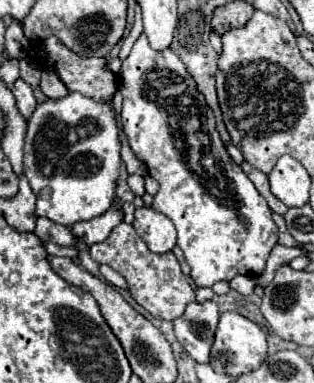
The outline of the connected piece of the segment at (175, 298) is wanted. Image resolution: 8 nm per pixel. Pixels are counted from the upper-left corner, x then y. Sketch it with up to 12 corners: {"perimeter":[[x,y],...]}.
{"perimeter":[[120,222],[90,246],[154,318],[174,320],[194,288],[172,252]]}

